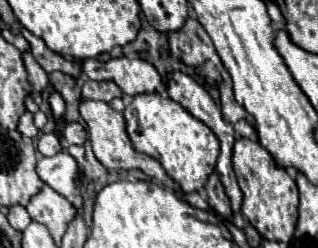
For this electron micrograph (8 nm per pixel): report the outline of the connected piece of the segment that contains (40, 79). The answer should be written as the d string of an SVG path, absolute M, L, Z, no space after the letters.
M24 52L24 62L26 62L26 70L28 70L28 78L32 82L32 90L34 92L42 92L48 82L50 82L50 76L40 68L40 64L32 58L30 52Z

